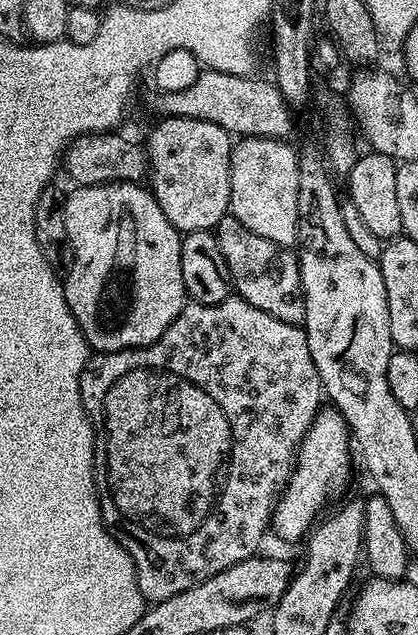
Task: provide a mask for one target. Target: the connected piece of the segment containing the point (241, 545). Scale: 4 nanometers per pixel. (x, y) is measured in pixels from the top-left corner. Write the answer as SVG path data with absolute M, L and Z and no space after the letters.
M238 297L226 299L217 305L184 302L181 313L177 313L169 329L165 329L165 333L161 333L161 337L157 337L157 341L149 346L92 354L85 369L81 369L81 401L91 423L97 423L100 419L108 389L118 379L125 377L125 373L138 367L153 367L157 371L168 371L187 379L205 389L205 393L209 393L209 397L213 397L223 411L231 411L231 419L235 419L235 467L231 467L231 483L227 483L227 495L223 495L219 511L207 519L207 527L203 527L199 535L191 535L191 539L183 539L183 543L163 543L163 539L143 535L139 527L123 523L123 519L119 519L119 512L111 504L103 509L103 523L126 549L129 557L133 557L137 585L143 590L144 600L160 603L177 593L185 593L185 589L193 589L201 581L229 569L229 565L237 565L237 561L252 558L262 548L259 546L263 543L263 534L269 531L275 500L284 490L305 433L320 411L325 396L317 365L313 365L313 353L309 353L306 330L302 326L281 321Z

